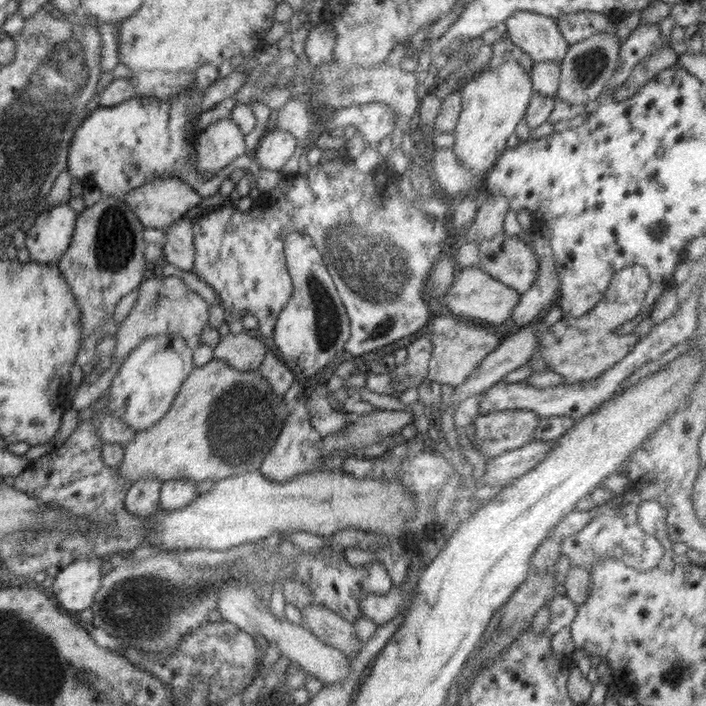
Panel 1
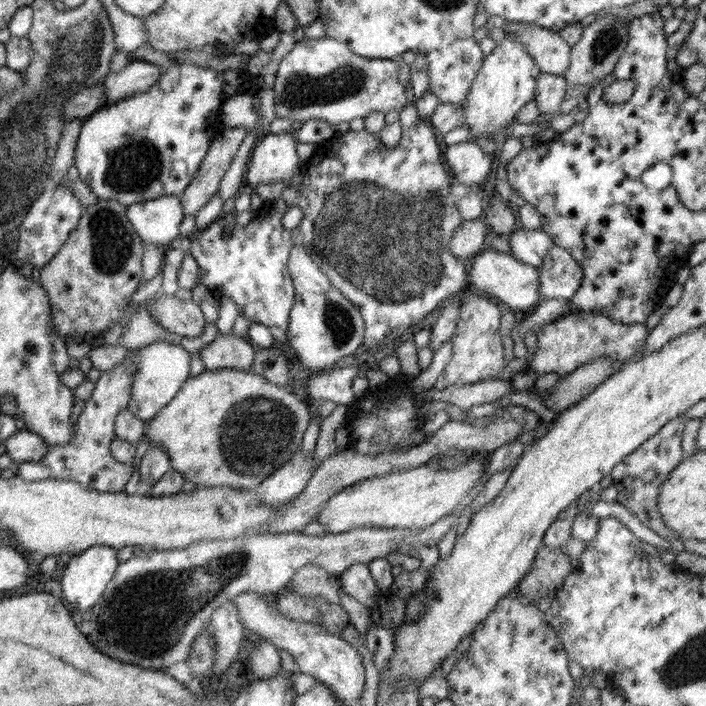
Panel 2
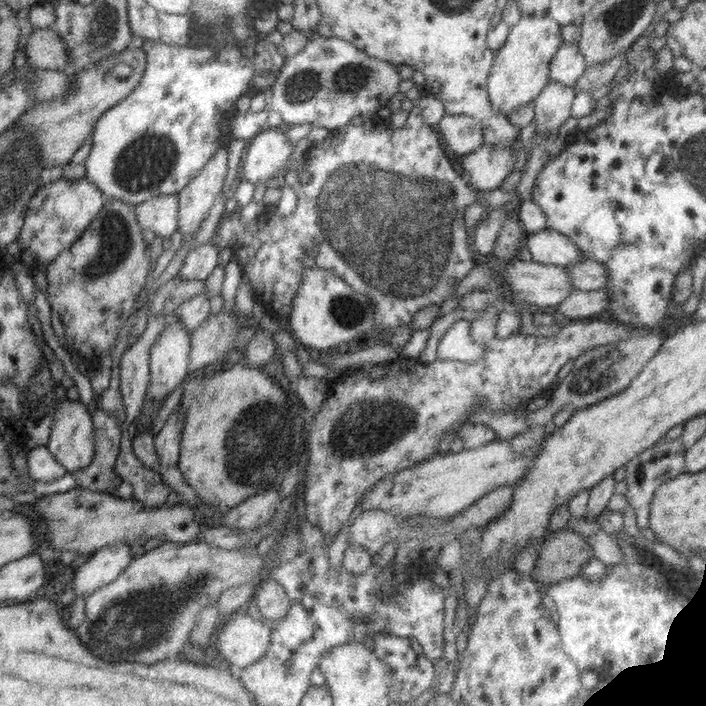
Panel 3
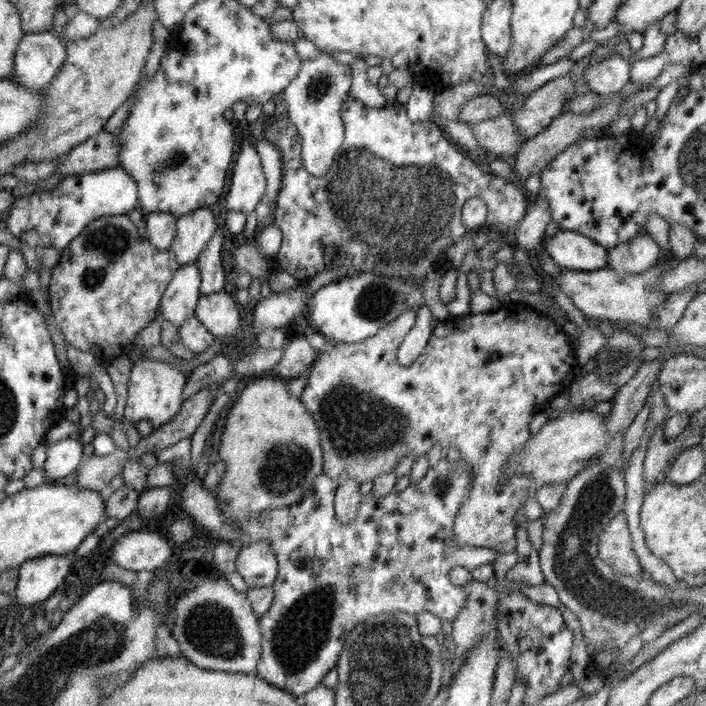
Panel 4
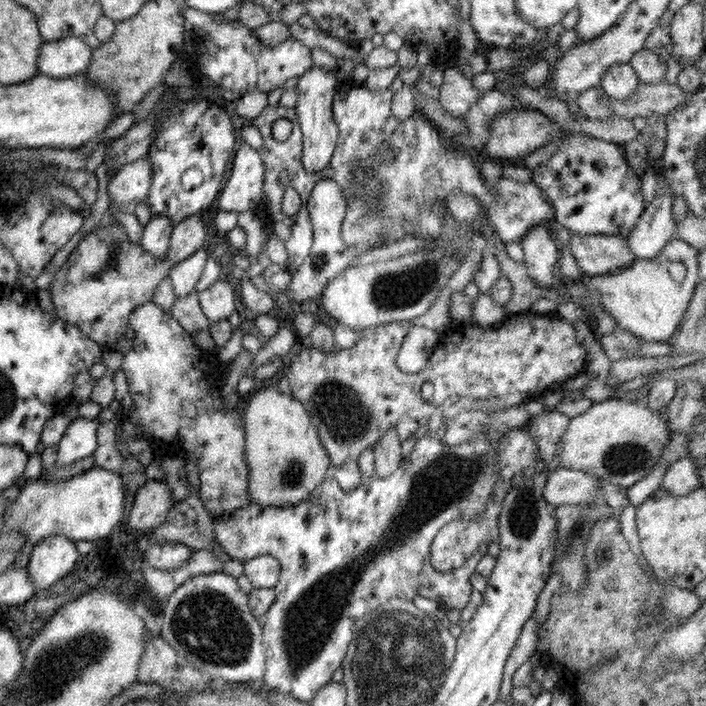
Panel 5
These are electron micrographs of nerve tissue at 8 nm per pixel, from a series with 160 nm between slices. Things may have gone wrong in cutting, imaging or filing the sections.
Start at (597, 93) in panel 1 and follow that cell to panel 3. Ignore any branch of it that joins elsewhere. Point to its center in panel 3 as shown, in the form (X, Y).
(614, 25)

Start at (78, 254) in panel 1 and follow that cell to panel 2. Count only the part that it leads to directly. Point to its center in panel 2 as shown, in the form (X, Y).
(90, 283)

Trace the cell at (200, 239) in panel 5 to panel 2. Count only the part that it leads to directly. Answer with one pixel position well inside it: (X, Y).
(206, 184)

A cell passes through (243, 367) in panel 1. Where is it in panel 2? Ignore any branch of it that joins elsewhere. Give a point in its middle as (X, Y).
(225, 352)

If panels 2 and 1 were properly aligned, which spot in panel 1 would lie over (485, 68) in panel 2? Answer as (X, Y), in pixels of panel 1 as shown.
(494, 65)

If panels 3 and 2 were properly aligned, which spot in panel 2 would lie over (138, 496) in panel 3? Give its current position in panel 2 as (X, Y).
(139, 488)

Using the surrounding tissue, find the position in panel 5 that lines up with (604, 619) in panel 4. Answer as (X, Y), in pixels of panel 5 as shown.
(598, 612)

